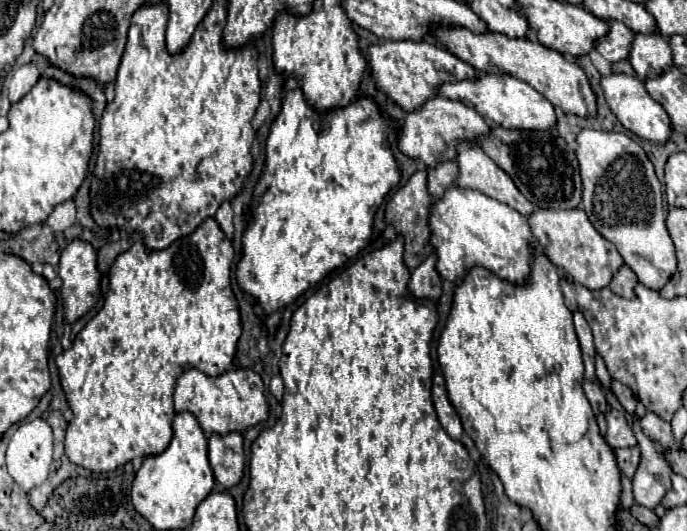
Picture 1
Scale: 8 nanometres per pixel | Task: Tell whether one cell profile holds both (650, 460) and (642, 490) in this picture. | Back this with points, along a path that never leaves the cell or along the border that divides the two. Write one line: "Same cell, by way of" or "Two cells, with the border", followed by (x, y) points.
Same cell, by way of (640, 491)

